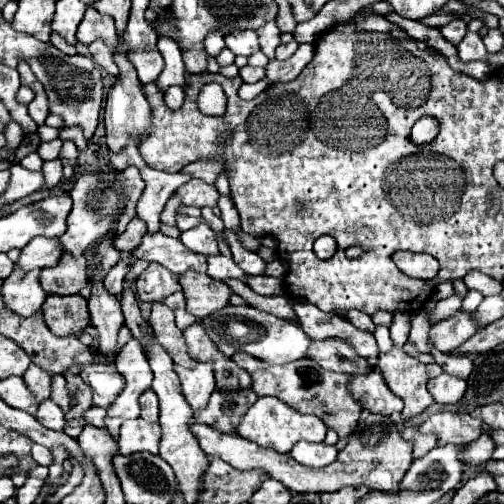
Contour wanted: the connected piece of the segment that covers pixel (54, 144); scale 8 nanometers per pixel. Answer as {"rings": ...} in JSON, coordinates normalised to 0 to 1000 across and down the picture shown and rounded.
{"rings":[[[107,276],[107,280],[99,280],[99,284],[79,284],[75,308],[79,308],[87,319],[111,315],[115,304],[119,304],[119,292],[123,292],[123,280],[119,280],[119,276]]]}

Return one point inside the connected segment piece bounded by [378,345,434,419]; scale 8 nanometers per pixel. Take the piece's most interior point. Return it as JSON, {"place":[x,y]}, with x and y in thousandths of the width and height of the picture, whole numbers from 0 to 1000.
{"place":[806,748]}

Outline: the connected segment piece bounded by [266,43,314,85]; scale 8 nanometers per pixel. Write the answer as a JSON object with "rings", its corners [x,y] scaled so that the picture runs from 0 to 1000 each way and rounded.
{"rings":[[[599,85],[591,93],[591,101],[567,117],[567,121],[552,121],[552,117],[540,117],[532,129],[528,129],[528,157],[532,157],[532,169],[552,169],[552,165],[571,165],[579,157],[587,157],[599,137],[619,121],[623,113],[623,89],[619,85]]]}

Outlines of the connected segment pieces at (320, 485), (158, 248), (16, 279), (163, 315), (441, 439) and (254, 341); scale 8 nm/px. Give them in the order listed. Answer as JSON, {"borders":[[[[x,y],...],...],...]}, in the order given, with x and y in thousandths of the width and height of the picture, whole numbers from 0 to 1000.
{"borders":[[[[722,819],[714,827],[706,851],[690,867],[687,887],[671,899],[671,911],[663,919],[655,919],[651,927],[639,927],[639,931],[615,931],[615,927],[591,923],[571,903],[556,903],[544,891],[524,891],[524,887],[516,887],[500,875],[488,875],[472,863],[440,859],[433,851],[425,851],[417,843],[405,843],[405,839],[393,839],[393,835],[385,835],[377,843],[377,855],[393,871],[401,895],[409,903],[440,907],[448,919],[464,923],[464,931],[480,931],[480,935],[520,931],[540,950],[560,954],[571,970],[591,974],[591,978],[643,978],[643,974],[663,978],[679,966],[714,966],[714,962],[726,962],[730,970],[786,978],[786,970],[794,966],[806,935],[817,923],[821,875],[802,871],[794,851],[786,847],[786,839],[774,827],[742,823],[742,819]]],[[[290,462],[290,470],[282,474],[282,486],[266,494],[266,506],[274,514],[317,522],[349,546],[361,546],[365,538],[377,538],[377,534],[393,542],[409,538],[405,506],[369,494],[357,474],[329,470],[321,462],[306,462],[306,466]]],[[[32,530],[24,546],[8,554],[4,585],[16,613],[24,613],[28,621],[40,621],[44,629],[60,629],[71,617],[79,617],[95,581],[83,573],[75,546],[79,546],[79,534],[63,534],[52,542]]],[[[302,601],[302,625],[294,637],[306,653],[306,665],[313,669],[313,681],[337,700],[337,708],[353,724],[365,724],[365,728],[393,724],[393,716],[373,704],[365,661],[349,649],[345,617],[337,609],[329,609],[325,601]]],[[[869,815],[853,823],[837,843],[837,859],[865,859],[869,879],[937,879],[956,859],[952,827],[937,827],[933,819],[897,819],[897,815]]],[[[448,605],[448,613],[421,621],[417,629],[401,633],[401,641],[413,649],[417,673],[429,681],[429,688],[440,700],[452,700],[452,708],[460,708],[468,696],[484,696],[528,720],[575,720],[607,708],[607,696],[619,685],[619,673],[587,641],[488,605]]]]}

